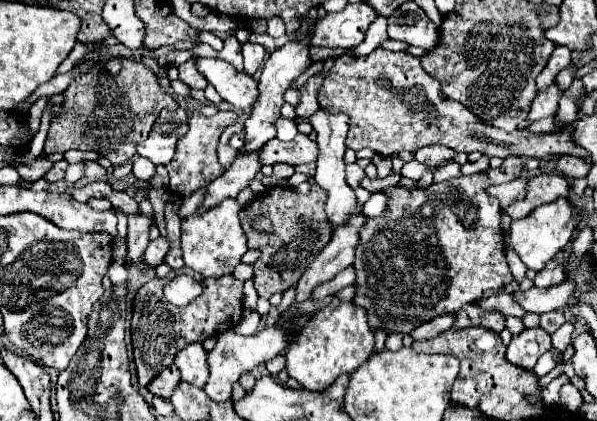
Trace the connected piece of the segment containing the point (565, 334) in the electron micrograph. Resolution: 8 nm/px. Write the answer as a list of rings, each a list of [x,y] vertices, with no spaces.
[[[566,321],[556,333],[552,333],[552,345],[554,345],[554,349],[556,349],[560,355],[564,355],[566,347],[570,345],[570,341],[572,341],[572,331],[574,331],[574,325],[572,325],[570,321]]]

